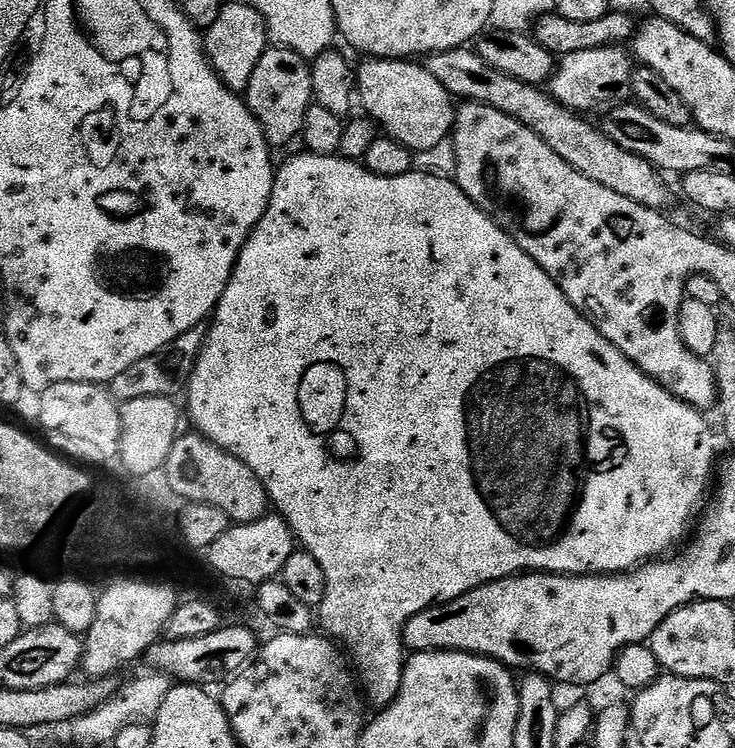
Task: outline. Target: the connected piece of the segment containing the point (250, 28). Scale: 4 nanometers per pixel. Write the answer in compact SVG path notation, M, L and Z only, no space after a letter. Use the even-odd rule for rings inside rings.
M225 3L218 18L203 33L204 53L212 68L222 78L222 82L230 91L237 94L247 93L250 78L254 75L254 66L258 66L258 58L270 47L268 27L262 14L251 3Z

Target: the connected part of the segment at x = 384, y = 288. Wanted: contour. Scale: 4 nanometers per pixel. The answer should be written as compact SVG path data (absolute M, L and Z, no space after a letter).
M307 150L301 151L301 153L301 156L290 157L281 168L279 165L275 169L272 193L270 194L270 202L266 206L266 214L258 222L258 226L254 226L254 230L248 235L248 240L240 251L240 257L236 260L230 282L226 286L222 298L216 303L216 311L212 313L210 323L207 325L208 336L204 340L200 357L194 366L192 376L188 380L186 389L188 412L186 408L186 416L187 419L188 416L192 419L192 424L196 427L193 429L199 435L205 436L207 440L214 442L222 450L234 454L234 458L246 462L246 466L250 466L250 470L254 470L258 482L262 482L275 511L283 516L286 523L292 527L292 534L302 545L303 551L309 552L314 558L318 558L318 566L322 566L322 570L326 574L326 598L318 609L319 623L320 620L324 623L325 629L323 628L323 631L333 641L343 645L350 656L350 651L352 651L353 657L351 656L351 659L354 664L354 659L356 659L357 665L355 664L355 667L358 669L358 680L362 685L363 695L371 707L373 704L373 709L379 710L387 708L389 704L394 702L394 698L402 686L402 674L406 663L404 627L410 618L414 618L414 614L418 614L427 608L433 608L435 604L445 604L447 600L458 598L483 584L489 584L495 580L505 580L507 576L534 572L550 572L561 576L619 574L633 571L639 568L641 564L663 557L669 550L675 549L689 535L690 525L693 523L694 517L705 507L704 495L708 492L708 483L711 480L713 483L714 469L718 464L718 459L716 460L716 436L712 433L707 418L704 417L707 415L701 409L692 408L686 402L682 402L677 396L670 394L663 388L658 381L651 380L641 368L634 366L634 362L630 362L630 358L626 358L626 354L622 354L622 350L618 350L618 346L609 342L569 302L566 294L562 294L562 290L554 282L554 278L550 278L550 274L546 274L546 270L542 270L542 266L538 266L538 262L534 262L534 258L530 258L530 254L526 254L526 250L522 250L522 246L518 246L518 242L514 242L512 235L504 231L493 217L483 212L457 186L455 179L446 176L431 176L415 170L402 174L398 178L382 178L365 168L363 163L346 160L339 154L319 156Z

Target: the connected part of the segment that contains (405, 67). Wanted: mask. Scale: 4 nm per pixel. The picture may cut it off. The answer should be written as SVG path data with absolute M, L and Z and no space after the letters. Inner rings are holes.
M368 58L358 68L358 100L364 103L363 111L376 121L379 131L397 140L413 153L430 150L438 142L449 139L456 122L457 105L454 97L430 75L423 63L411 59L378 60Z

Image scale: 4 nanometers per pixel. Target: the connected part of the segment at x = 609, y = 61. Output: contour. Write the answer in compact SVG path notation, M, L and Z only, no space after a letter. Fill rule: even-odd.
M607 44L598 50L578 50L578 54L559 57L550 81L550 94L559 104L577 114L589 114L588 112L596 112L599 108L608 110L617 102L629 99L633 71L634 60L627 47Z

